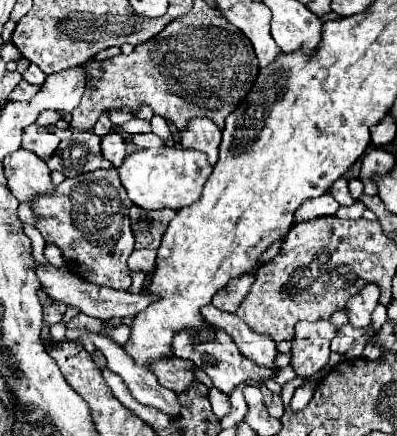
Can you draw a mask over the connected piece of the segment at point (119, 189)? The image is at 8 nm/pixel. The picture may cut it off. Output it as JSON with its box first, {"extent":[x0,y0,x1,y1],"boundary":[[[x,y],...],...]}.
{"extent":[31,168,135,290],"boundary":[[[115,168],[65,178],[51,192],[31,200],[37,230],[45,242],[51,242],[61,250],[67,270],[87,282],[117,290],[127,290],[131,286],[127,268],[127,258],[135,244],[129,224],[131,206],[133,202],[127,198]]]}

